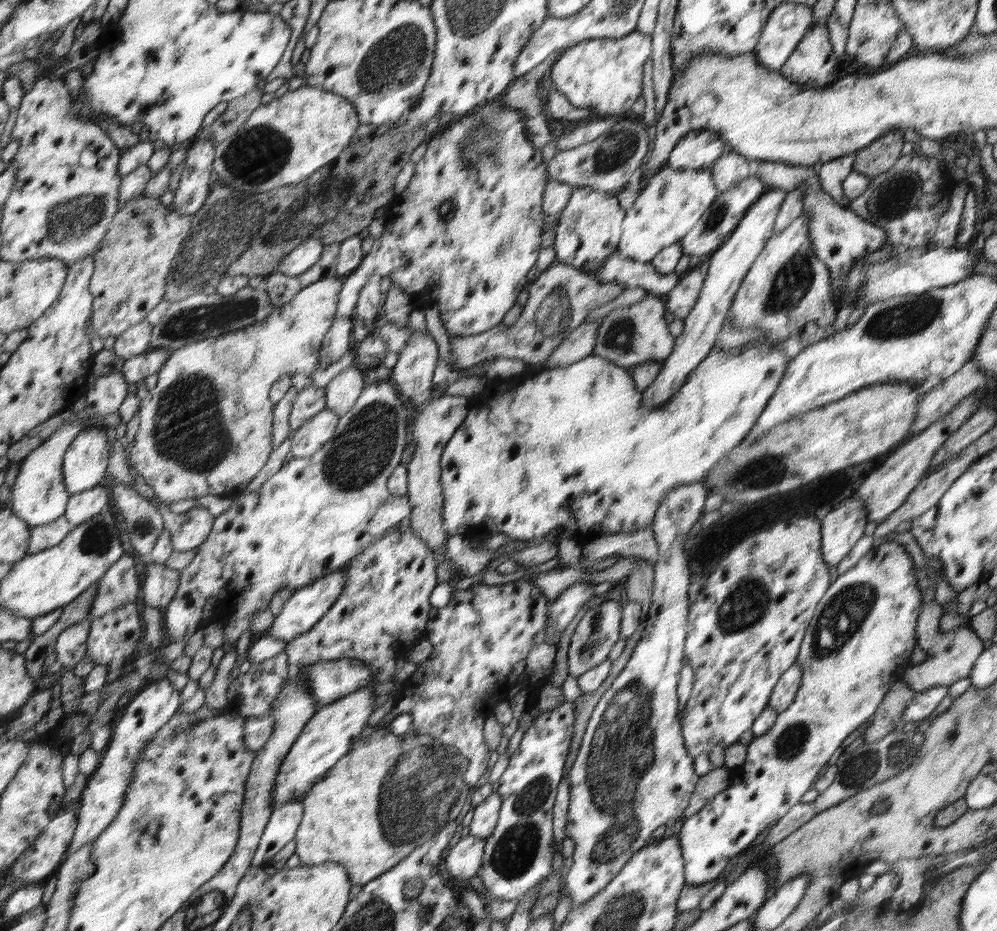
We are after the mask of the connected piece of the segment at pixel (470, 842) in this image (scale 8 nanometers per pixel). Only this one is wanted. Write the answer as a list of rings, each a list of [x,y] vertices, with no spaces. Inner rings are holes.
[[[470,834],[462,837],[445,856],[444,868],[448,876],[453,876],[456,882],[475,876],[480,870],[484,849],[484,838]]]

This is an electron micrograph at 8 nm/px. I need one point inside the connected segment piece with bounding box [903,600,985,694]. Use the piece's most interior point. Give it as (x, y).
(951, 656)

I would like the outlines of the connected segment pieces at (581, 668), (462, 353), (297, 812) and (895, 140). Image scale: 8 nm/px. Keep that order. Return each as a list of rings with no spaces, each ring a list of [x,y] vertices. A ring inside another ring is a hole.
[[[614,598],[608,599],[600,606],[590,607],[580,622],[578,623],[570,641],[568,650],[568,673],[570,676],[578,679],[584,673],[591,671],[594,667],[599,667],[608,658],[612,652],[616,641],[618,641],[618,632],[620,632],[620,618],[622,618],[622,608]]]
[[[555,261],[529,285],[529,297],[523,299],[519,319],[511,326],[502,322],[498,327],[481,335],[459,337],[448,334],[455,364],[460,369],[491,359],[516,358],[532,367],[542,366],[560,347],[563,340],[576,331],[585,321],[588,312],[616,299],[626,288],[615,282],[597,283],[595,276],[570,264]]]
[[[291,800],[271,814],[264,838],[252,860],[252,868],[261,866],[272,858],[290,840],[294,839],[303,820],[304,805],[300,800]]]
[[[888,132],[880,139],[876,139],[870,146],[861,148],[856,154],[853,171],[869,177],[883,175],[891,169],[900,158],[904,140],[898,134]]]

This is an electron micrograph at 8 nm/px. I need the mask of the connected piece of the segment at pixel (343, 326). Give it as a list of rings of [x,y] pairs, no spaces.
[[[354,317],[336,318],[330,330],[324,335],[322,351],[319,352],[319,364],[328,366],[342,358],[343,354],[353,350]]]

